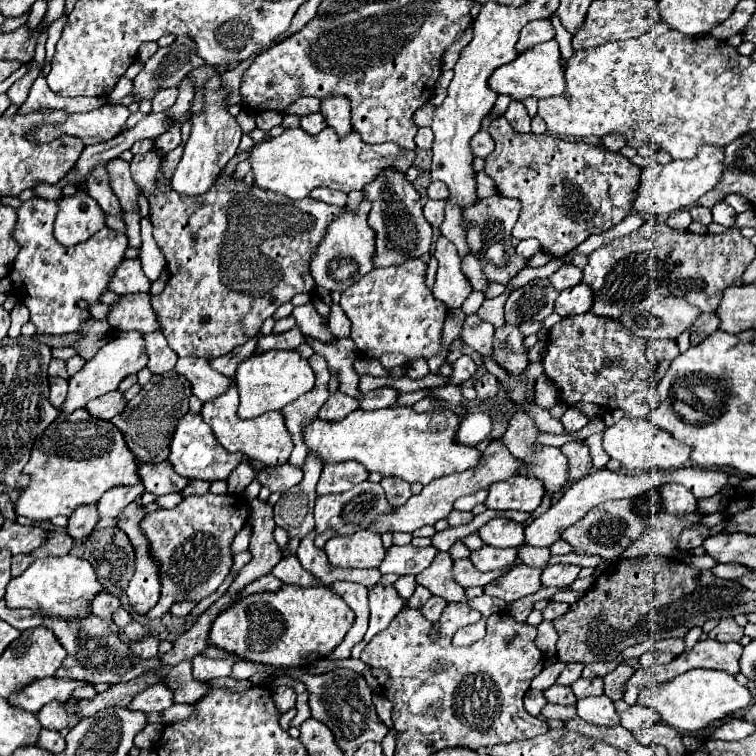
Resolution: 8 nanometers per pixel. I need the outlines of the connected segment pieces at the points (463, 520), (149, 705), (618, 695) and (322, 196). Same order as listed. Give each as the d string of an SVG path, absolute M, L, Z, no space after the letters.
M453 510L449 516L447 516L449 524L451 526L461 526L461 524L469 524L473 520L473 514L471 512L459 512L459 510Z
M155 684L153 688L147 688L143 694L135 696L129 708L143 712L163 712L171 708L171 704L175 704L175 700L171 700L171 688L165 684Z
M619 664L613 672L609 672L603 680L605 680L605 696L609 696L611 700L621 700L625 694L625 686L627 680L633 676L635 668L627 666L627 664Z
M315 188L311 192L311 198L327 202L327 204L335 204L335 206L343 206L347 202L347 194L339 192L339 190L331 190L331 188Z

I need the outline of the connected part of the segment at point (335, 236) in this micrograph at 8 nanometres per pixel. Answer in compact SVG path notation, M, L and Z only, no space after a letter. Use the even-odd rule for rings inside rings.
M363 200L357 212L345 212L339 216L339 220L331 222L327 236L319 244L315 256L311 258L311 276L315 278L317 286L327 288L329 292L343 292L351 284L357 284L367 272L371 272L373 256L375 256L375 232L367 226L367 214L371 210L371 202Z

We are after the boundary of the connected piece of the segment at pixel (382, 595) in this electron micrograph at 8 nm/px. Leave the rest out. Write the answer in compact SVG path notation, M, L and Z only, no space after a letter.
M375 586L369 590L369 630L365 634L365 642L369 642L379 632L387 630L391 620L403 610L405 600L399 596L399 592L393 586Z

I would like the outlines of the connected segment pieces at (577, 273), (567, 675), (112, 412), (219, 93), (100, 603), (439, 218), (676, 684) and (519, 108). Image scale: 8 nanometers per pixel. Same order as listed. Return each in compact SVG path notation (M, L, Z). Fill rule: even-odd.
M567 264L567 266L561 266L555 274L549 276L549 282L555 286L555 290L565 290L565 288L571 288L571 286L577 286L581 282L581 270L573 264Z
M567 664L567 668L561 672L561 676L557 678L557 684L561 686L571 686L575 680L581 678L581 670L583 670L583 664Z
M115 390L115 392L109 392L105 396L99 396L99 400L91 400L85 408L95 418L111 420L113 416L117 416L119 412L123 412L125 406L127 406L127 400L123 398L123 392Z
M213 76L211 82L205 86L205 108L199 114L191 116L191 124L193 124L191 136L185 144L183 158L171 180L173 190L179 192L181 196L205 194L215 184L215 178L221 174L225 164L237 154L237 146L243 132L235 122L235 118L227 112L225 96L227 92L219 86L219 76Z
M99 594L93 600L93 614L97 614L101 620L111 622L113 620L113 612L119 608L119 598L111 596L111 594Z
M427 200L427 204L423 206L423 214L433 228L439 228L443 224L443 206L445 202L441 200Z
M689 670L665 684L647 686L641 690L637 704L651 706L659 712L661 720L677 732L701 732L715 720L723 720L729 714L747 708L751 704L751 692L741 686L731 674L719 670Z
M513 100L505 112L505 118L509 120L509 124L517 130L517 132L529 132L531 130L531 116L525 110L523 102Z

